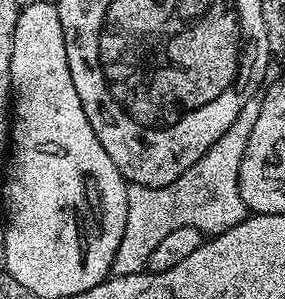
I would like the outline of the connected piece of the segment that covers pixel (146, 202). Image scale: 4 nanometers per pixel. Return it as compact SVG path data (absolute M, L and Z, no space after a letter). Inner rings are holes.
M265 89L256 90L246 104L242 104L238 120L234 120L234 124L230 124L219 140L191 168L182 172L178 180L162 188L129 185L126 228L122 232L122 244L118 244L118 252L114 256L113 275L141 273L148 265L150 252L154 252L154 247L177 228L193 226L205 236L215 236L245 218L246 207L238 188L238 172L246 143L250 140L250 128L254 128L264 100Z

